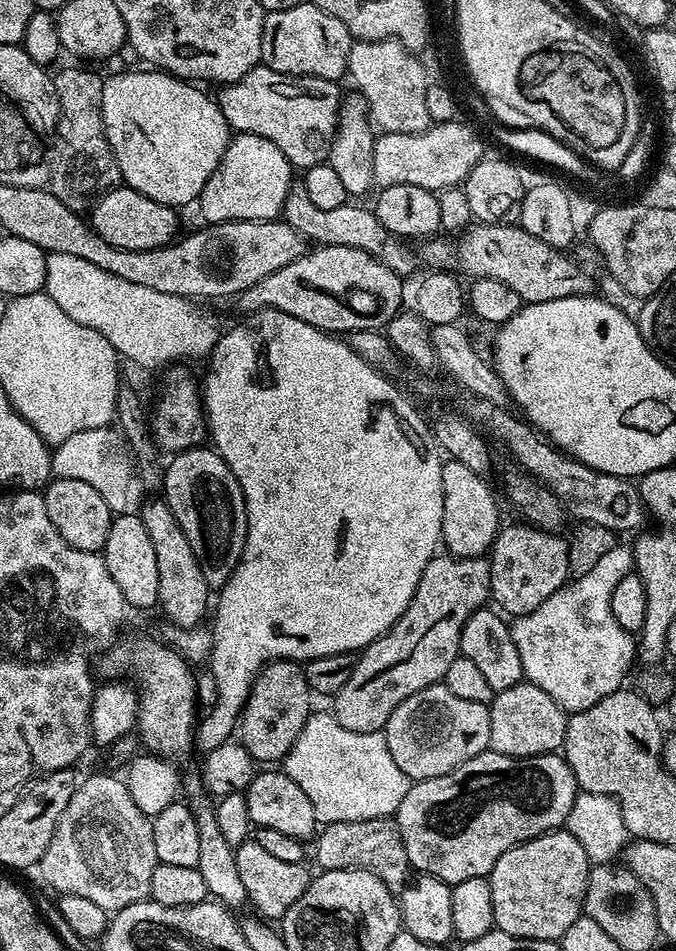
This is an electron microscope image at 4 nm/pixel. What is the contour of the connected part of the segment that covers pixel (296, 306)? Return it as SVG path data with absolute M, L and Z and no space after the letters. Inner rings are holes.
M371 256L368 260L368 296L366 294L352 296L354 308L360 312L366 312L366 318L352 314L344 306L338 306L334 300L326 298L324 294L318 294L310 288L300 286L292 276L292 270L274 270L270 278L262 278L262 282L250 286L250 290L241 292L238 303L244 314L259 312L261 308L273 308L282 310L282 314L290 314L290 318L302 318L302 322L323 332L351 334L367 328L383 329L392 319L400 315L402 311L400 303L404 300L404 284L402 277L394 270L390 270L388 264L383 264L376 256Z

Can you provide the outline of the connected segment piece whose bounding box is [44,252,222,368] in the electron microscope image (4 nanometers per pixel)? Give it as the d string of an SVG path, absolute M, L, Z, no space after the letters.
M48 253L44 287L74 322L98 330L117 354L140 368L156 368L167 360L178 362L182 356L211 357L222 335L219 322L203 312L195 299L134 286L134 282L126 282L126 278L118 278L118 274L110 274L74 254Z

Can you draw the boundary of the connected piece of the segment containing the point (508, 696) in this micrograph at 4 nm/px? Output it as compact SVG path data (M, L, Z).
M521 682L510 690L495 693L490 705L491 751L507 756L541 756L547 752L559 753L564 747L569 713L538 686Z

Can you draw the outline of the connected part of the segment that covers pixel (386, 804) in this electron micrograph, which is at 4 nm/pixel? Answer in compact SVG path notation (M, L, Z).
M313 711L306 726L302 726L302 734L284 755L282 770L310 798L321 825L395 817L410 787L408 776L398 770L398 762L394 762L390 746L386 746L383 731L346 730L331 711Z

